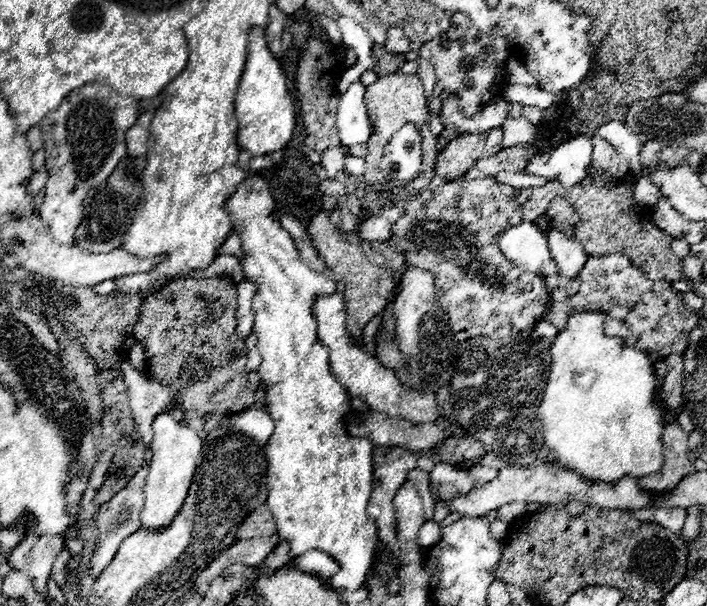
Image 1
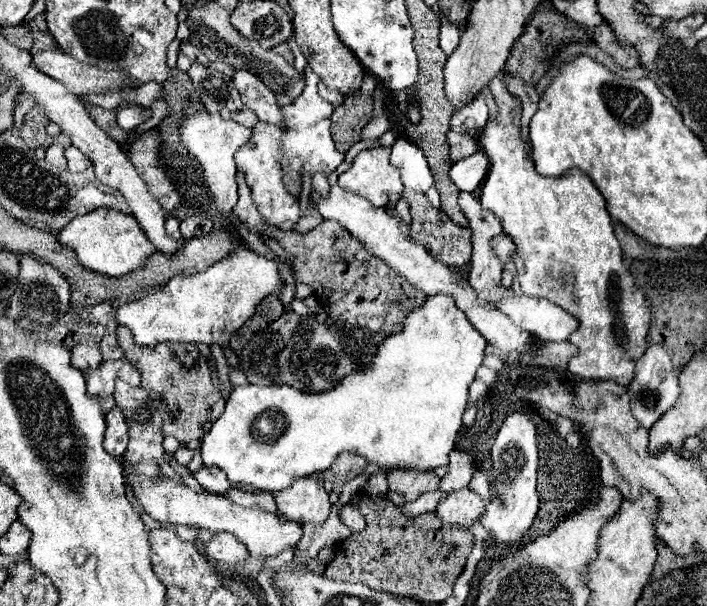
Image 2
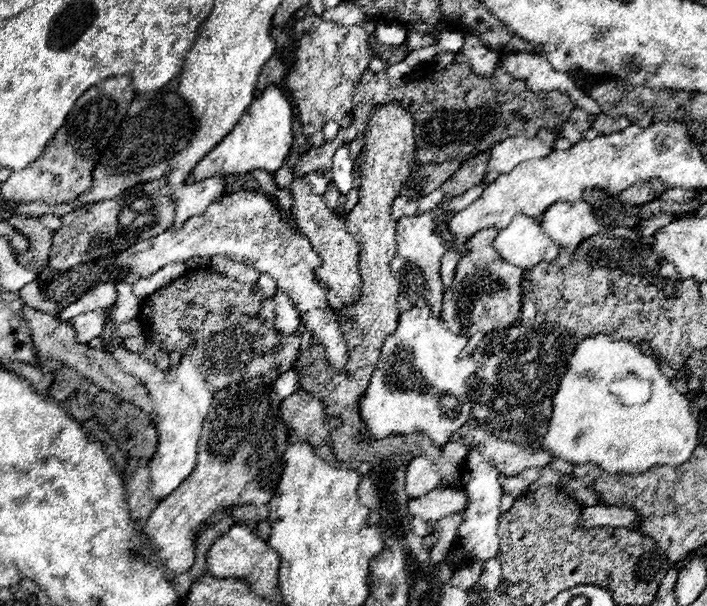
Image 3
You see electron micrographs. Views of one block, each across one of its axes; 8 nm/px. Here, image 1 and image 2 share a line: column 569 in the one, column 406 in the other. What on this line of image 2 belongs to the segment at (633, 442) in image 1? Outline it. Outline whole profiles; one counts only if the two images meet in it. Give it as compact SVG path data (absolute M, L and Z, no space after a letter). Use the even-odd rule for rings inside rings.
M434 294L434 296L428 296L428 300L412 310L406 318L406 324L404 324L404 330L400 334L394 334L390 338L384 340L384 344L378 346L378 352L376 356L370 360L368 368L364 372L354 372L350 374L348 378L344 378L334 390L330 392L322 392L322 394L302 394L290 386L254 386L254 384L248 384L248 386L236 386L226 402L226 410L224 414L212 424L212 428L202 436L202 446L200 446L200 452L202 452L202 462L206 464L206 468L220 468L228 474L228 482L230 484L246 484L246 486L252 486L256 490L262 490L262 492L278 492L278 490L286 490L286 486L292 484L294 478L300 478L300 476L312 476L316 472L324 472L330 468L330 464L334 462L334 458L340 454L340 452L358 452L360 456L364 456L368 462L374 462L378 464L382 470L388 470L388 468L412 468L412 470L434 470L438 466L446 466L448 464L448 454L454 450L454 444L456 444L456 436L458 436L458 430L462 426L462 414L466 410L466 400L468 400L469 386L476 376L476 370L478 366L482 364L484 360L484 336L468 322L466 314L462 314L454 300L448 296L448 294Z

